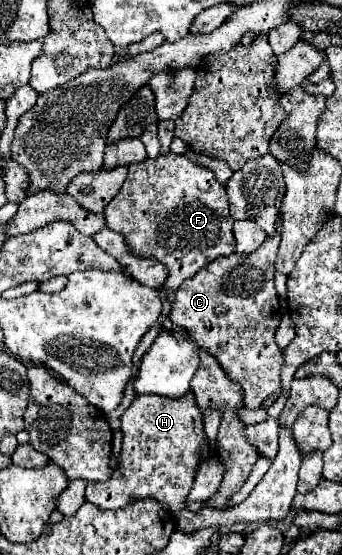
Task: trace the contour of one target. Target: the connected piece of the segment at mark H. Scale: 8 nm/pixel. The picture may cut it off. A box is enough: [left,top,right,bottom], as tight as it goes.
[86,392,208,512]

